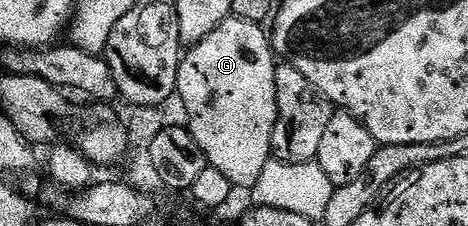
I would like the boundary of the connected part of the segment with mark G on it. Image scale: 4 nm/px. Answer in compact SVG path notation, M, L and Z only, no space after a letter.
M225 19L221 25L204 41L193 44L183 54L182 64L178 70L177 98L182 98L186 106L186 115L190 118L188 130L200 145L206 155L209 166L220 169L228 181L236 189L252 189L256 181L260 181L260 173L264 173L264 165L272 158L270 146L272 133L278 116L276 105L276 56L269 34L262 32L263 28L252 21Z

